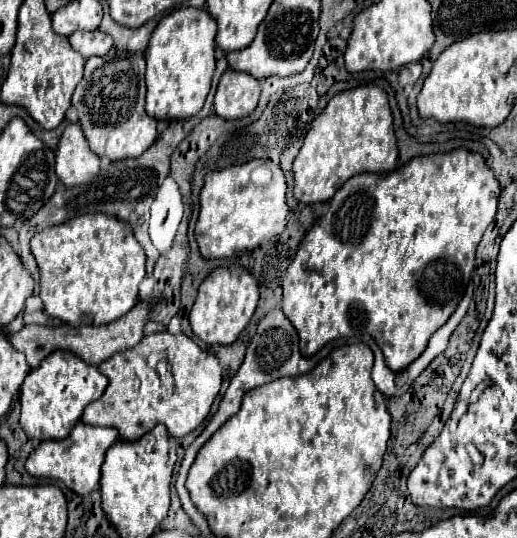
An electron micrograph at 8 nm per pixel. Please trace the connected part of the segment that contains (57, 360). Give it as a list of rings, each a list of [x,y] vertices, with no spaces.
[[[56,350],[36,370],[30,370],[20,388],[20,426],[32,440],[62,440],[76,426],[82,410],[104,394],[106,386],[108,378],[96,366],[66,350]]]

